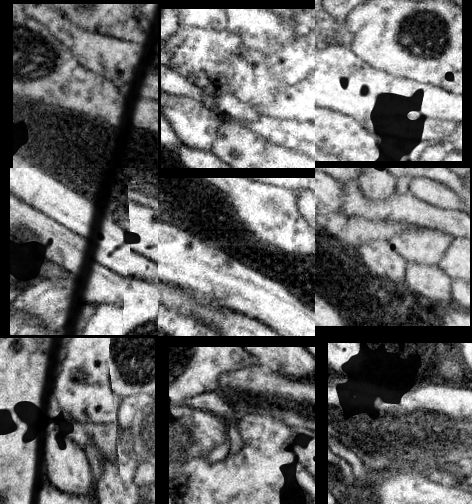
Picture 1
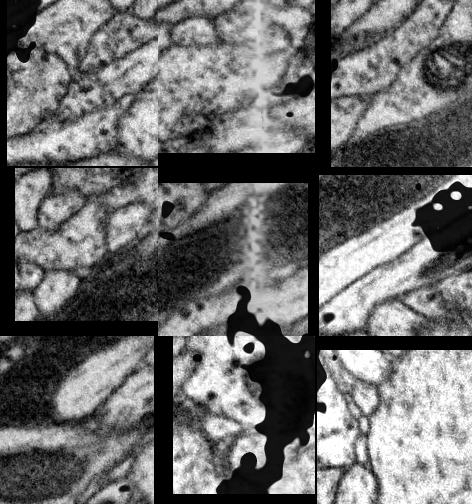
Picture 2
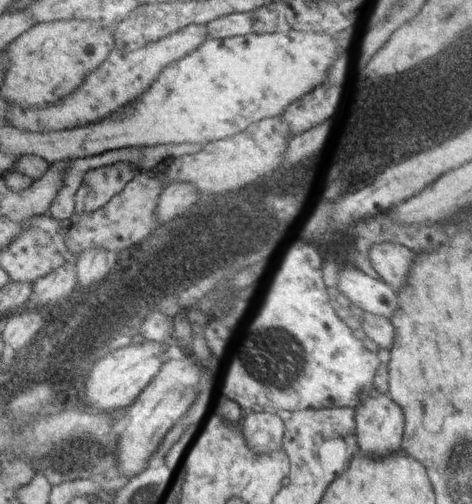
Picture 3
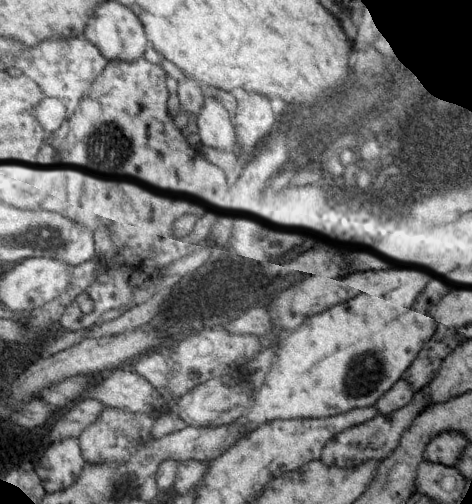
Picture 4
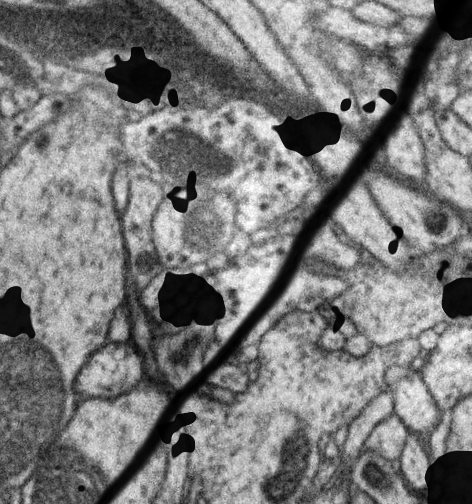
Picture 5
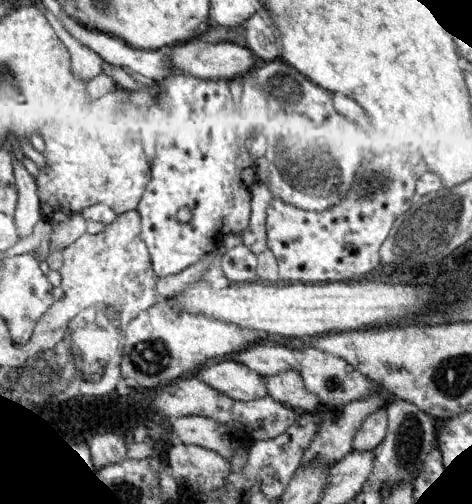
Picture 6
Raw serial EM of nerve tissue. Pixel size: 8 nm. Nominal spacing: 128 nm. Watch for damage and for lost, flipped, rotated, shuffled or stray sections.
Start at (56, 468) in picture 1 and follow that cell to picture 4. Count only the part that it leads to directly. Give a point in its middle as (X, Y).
(114, 31)

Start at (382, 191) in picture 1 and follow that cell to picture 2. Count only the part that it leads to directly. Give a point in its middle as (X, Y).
(54, 208)

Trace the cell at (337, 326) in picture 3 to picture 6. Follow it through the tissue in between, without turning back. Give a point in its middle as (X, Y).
(202, 163)

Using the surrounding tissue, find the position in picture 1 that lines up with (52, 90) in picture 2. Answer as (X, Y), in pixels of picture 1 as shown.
(366, 37)

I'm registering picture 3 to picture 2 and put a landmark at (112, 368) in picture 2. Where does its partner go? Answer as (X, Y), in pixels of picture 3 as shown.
(165, 346)

